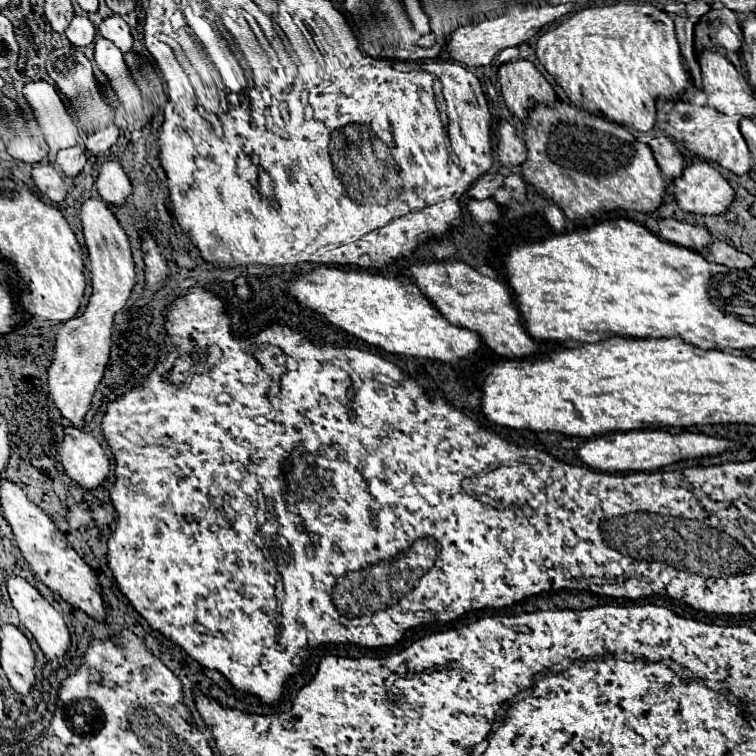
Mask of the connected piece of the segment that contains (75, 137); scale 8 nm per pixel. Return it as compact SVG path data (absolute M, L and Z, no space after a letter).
M31 82L23 88L23 96L31 110L37 112L35 120L53 152L81 144L79 128L67 114L55 86L47 82Z

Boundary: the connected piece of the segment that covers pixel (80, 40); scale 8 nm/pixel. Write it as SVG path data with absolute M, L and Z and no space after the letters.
M75 16L75 18L71 20L71 24L69 24L69 28L65 30L65 36L67 36L67 40L69 40L73 46L83 48L83 46L87 46L87 44L93 42L93 38L95 38L95 28L93 28L93 24L89 22L87 16Z

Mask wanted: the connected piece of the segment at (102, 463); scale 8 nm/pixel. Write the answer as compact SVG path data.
M67 426L61 444L61 464L65 474L83 488L97 488L109 474L109 458L103 446L83 428Z

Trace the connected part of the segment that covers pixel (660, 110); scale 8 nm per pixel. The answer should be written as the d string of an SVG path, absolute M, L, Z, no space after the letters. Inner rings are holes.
M658 100L656 103L657 125L663 132L679 142L693 154L717 162L719 166L731 170L733 174L747 174L753 170L753 156L747 148L745 138L739 132L737 116L727 116L709 106L695 106L685 101Z

